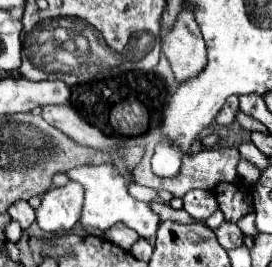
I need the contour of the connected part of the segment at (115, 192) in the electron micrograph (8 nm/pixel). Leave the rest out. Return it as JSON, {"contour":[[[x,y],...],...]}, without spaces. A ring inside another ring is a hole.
{"contour":[[[112,163],[80,165],[80,167],[74,167],[74,169],[66,171],[66,175],[68,175],[68,179],[78,181],[86,189],[86,199],[84,199],[86,203],[84,203],[82,219],[80,219],[82,225],[108,231],[108,229],[112,229],[112,225],[124,223],[124,225],[136,229],[138,235],[144,237],[144,239],[150,239],[150,237],[156,235],[156,229],[158,229],[158,223],[160,223],[158,215],[154,215],[150,211],[148,203],[142,203],[142,201],[130,197],[124,177],[118,173],[118,169]]]}

